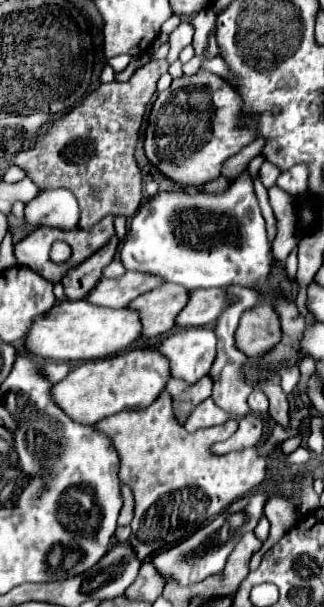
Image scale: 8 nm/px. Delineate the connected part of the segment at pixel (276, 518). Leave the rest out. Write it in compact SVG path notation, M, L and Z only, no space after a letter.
M271 496L265 502L265 516L271 522L271 532L269 532L269 538L263 542L261 549L252 556L249 564L250 571L255 570L259 566L265 550L271 548L293 526L295 506L289 500L281 498L281 496Z

